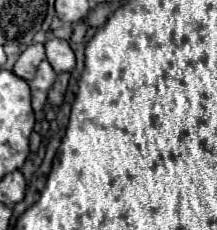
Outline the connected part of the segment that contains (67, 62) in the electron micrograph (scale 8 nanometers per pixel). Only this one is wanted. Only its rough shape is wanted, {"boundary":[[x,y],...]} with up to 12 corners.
{"boundary":[[65,39],[45,43],[53,71],[75,67],[75,55]]}

